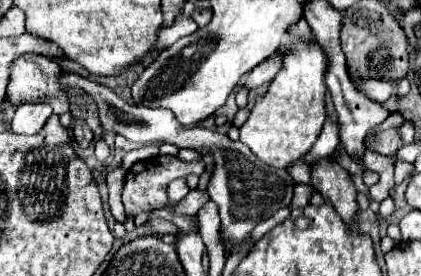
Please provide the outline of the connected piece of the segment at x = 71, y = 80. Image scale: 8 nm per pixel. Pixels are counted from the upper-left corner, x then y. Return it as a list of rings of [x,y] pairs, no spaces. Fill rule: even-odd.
[[[61,71],[59,75],[59,83],[63,85],[63,91],[69,95],[69,97],[81,97],[81,95],[87,95],[91,97],[95,103],[97,103],[97,109],[99,109],[99,121],[101,121],[101,129],[103,133],[115,133],[115,135],[123,135],[125,139],[133,141],[133,143],[171,143],[171,145],[177,145],[179,149],[193,149],[197,151],[201,157],[205,155],[211,155],[215,165],[213,165],[213,175],[211,175],[211,181],[207,185],[207,195],[213,203],[217,203],[219,207],[219,217],[221,217],[221,237],[223,241],[227,243],[227,255],[239,251],[245,243],[249,243],[251,239],[251,231],[257,223],[269,219],[273,213],[277,213],[281,207],[287,207],[293,199],[293,179],[291,175],[285,171],[285,169],[273,169],[265,163],[261,163],[245,143],[241,141],[231,141],[225,133],[219,133],[215,129],[203,129],[203,127],[183,127],[179,125],[179,121],[175,121],[175,115],[169,111],[169,109],[151,109],[151,107],[143,107],[143,105],[133,105],[129,101],[123,101],[121,97],[115,95],[113,89],[105,87],[105,85],[99,85],[95,81],[89,81],[77,73],[71,73],[71,71]]]

